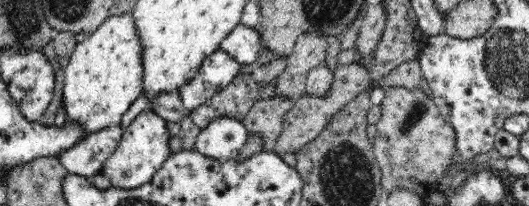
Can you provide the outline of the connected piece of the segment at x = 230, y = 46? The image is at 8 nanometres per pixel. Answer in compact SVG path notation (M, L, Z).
M241 23L237 24L220 44L220 49L239 64L255 63L263 48L257 28L249 28Z

